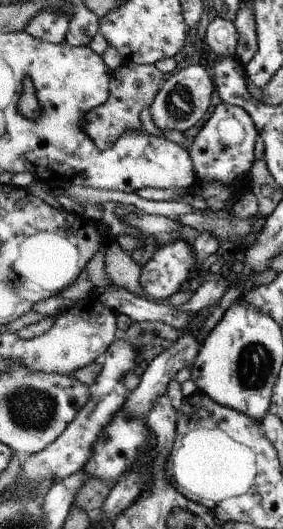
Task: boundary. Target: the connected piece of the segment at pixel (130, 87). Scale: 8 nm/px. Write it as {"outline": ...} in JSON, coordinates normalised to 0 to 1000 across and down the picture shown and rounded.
{"outline":[[[435,121],[420,130],[403,136],[392,146],[392,183],[367,197],[311,210],[286,227],[286,240],[300,248],[304,255],[336,270],[336,276],[350,284],[378,284],[392,280],[420,259],[428,259],[452,244],[459,248],[505,248],[505,240],[495,227],[495,214],[505,206],[527,204],[565,172],[565,164],[580,159],[580,140],[548,127],[548,121]]]}

